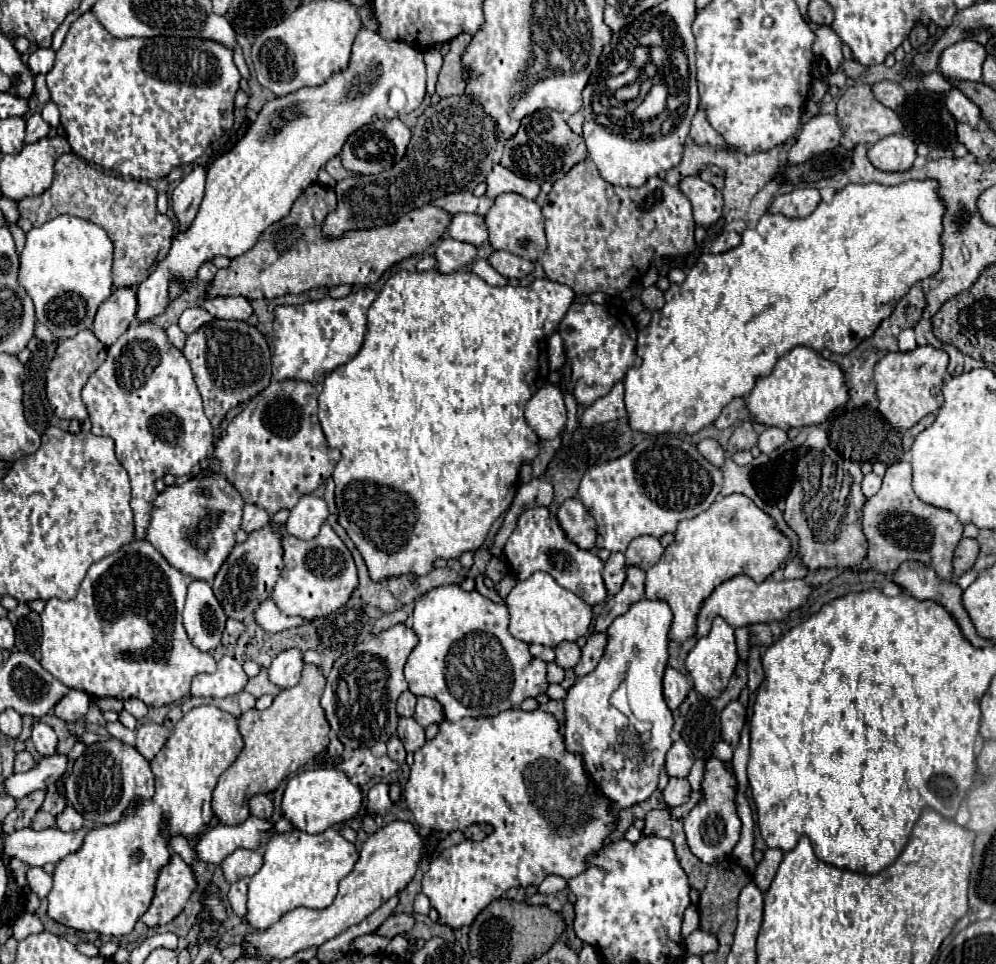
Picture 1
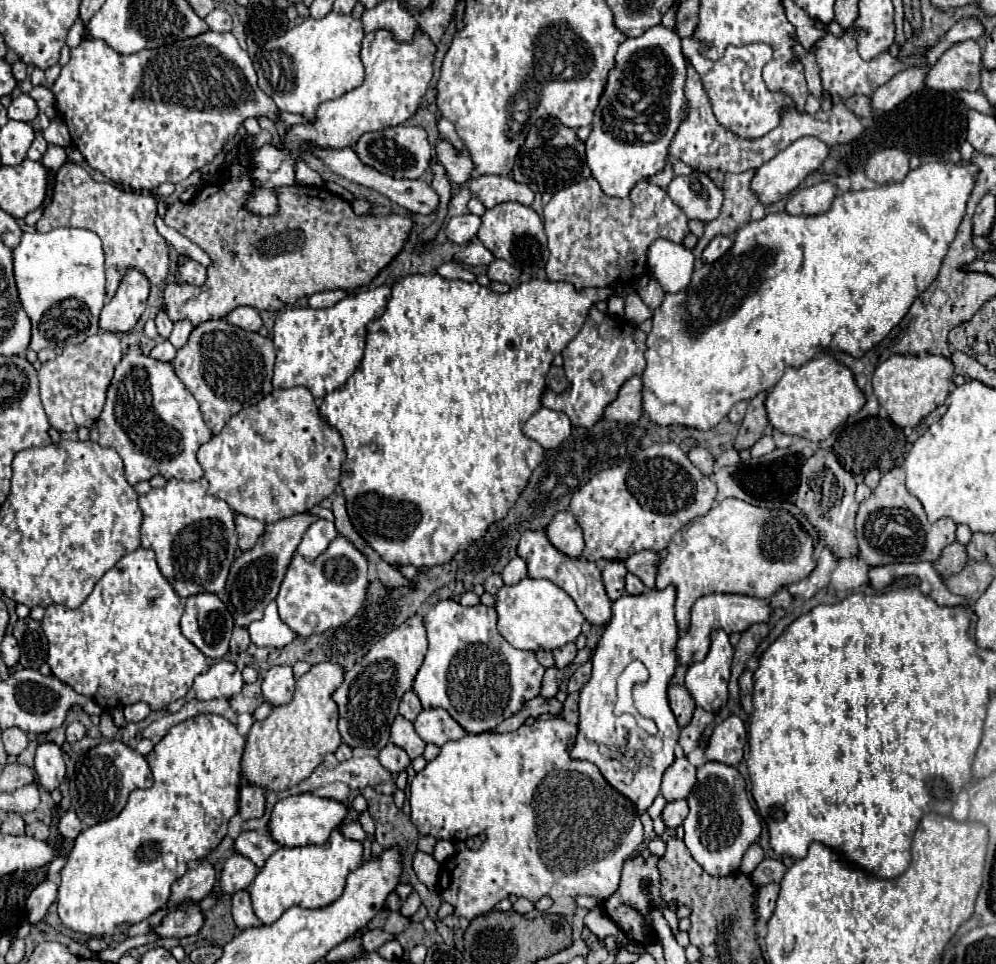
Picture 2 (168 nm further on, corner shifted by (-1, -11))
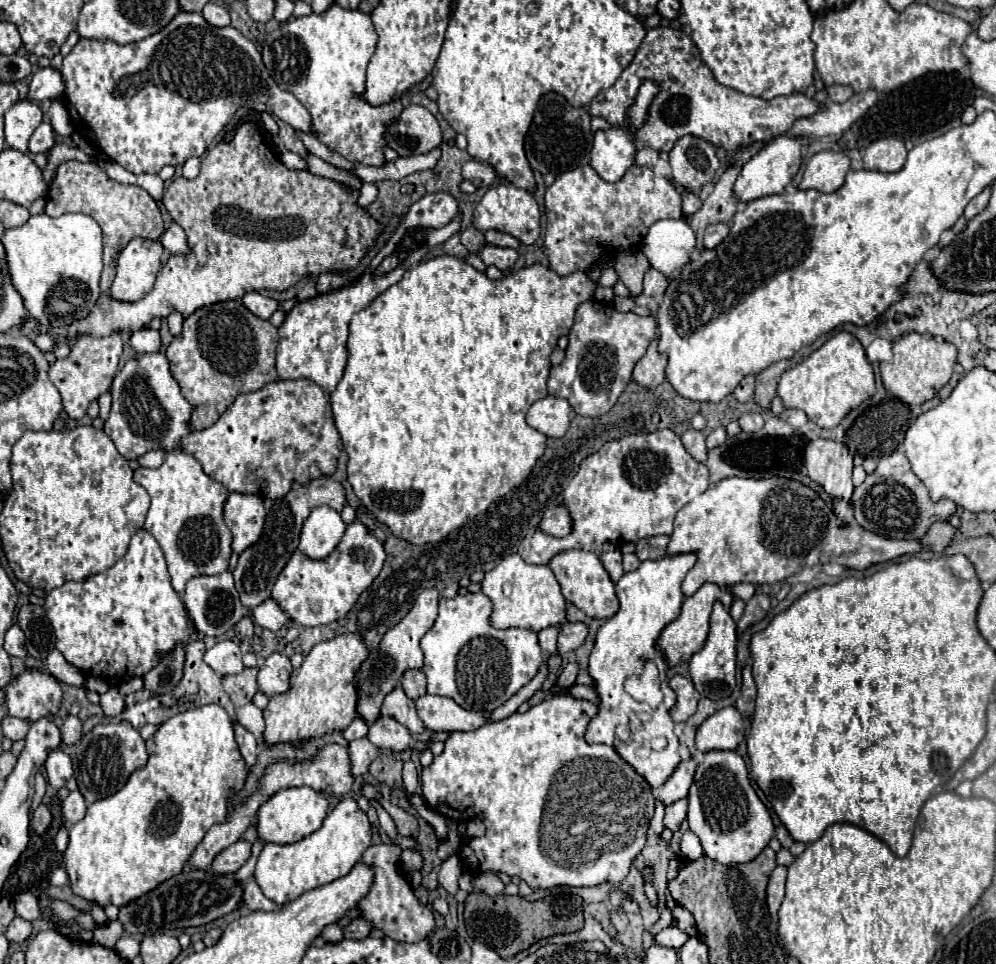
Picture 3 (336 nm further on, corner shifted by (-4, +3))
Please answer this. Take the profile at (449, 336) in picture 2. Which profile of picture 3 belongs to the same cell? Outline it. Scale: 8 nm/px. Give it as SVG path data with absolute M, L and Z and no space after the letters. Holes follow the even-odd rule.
M436 256L436 258L430 258L430 260L422 260L422 262L418 262L416 266L408 268L408 270L404 272L404 278L402 278L398 284L390 286L390 288L388 288L386 292L382 292L368 308L364 308L360 314L356 314L356 316L352 318L352 322L350 322L350 336L348 336L348 352L350 352L350 356L348 356L348 364L346 364L346 370L344 370L342 380L338 382L338 386L334 388L334 392L330 394L330 404L332 404L332 410L334 410L336 428L338 428L338 432L340 432L344 450L346 450L346 454L348 454L348 482L352 484L354 494L356 494L358 500L366 506L366 510L368 510L380 524L388 526L390 532L392 532L396 538L402 538L402 540L406 540L406 542L410 542L410 544L432 544L432 542L444 540L450 532L454 532L456 528L460 528L462 524L466 524L468 520L472 520L474 516L486 512L490 504L494 504L500 496L504 496L504 494L508 494L512 488L516 488L516 486L530 474L530 470L534 468L536 460L544 454L544 448L546 448L546 436L544 436L542 432L534 430L532 426L528 426L526 420L524 420L524 416L526 416L528 408L530 408L536 400L540 400L540 398L544 398L544 396L548 394L548 392L546 392L546 380L548 380L548 372L550 372L550 354L552 354L552 350L556 348L558 338L560 338L560 336L566 336L566 334L570 332L570 328L572 328L572 324L574 324L576 308L578 308L582 302L590 300L596 288L614 286L616 282L618 282L618 274L616 274L614 268L604 268L602 274L600 274L600 278L598 278L598 280L592 280L592 278L588 276L588 272L574 272L574 274L570 274L570 276L558 276L552 268L542 266L542 264L532 264L532 266L520 268L520 270L516 270L516 272L512 272L512 274L500 278L500 280L490 280L484 272L478 272L476 268L472 268L470 264L466 264L466 262L460 260L460 258L454 258L454 256Z

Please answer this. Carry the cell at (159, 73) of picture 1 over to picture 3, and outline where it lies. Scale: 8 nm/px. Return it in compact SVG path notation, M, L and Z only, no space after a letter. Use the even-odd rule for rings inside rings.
M180 12L160 32L134 44L80 38L72 52L64 56L60 72L66 84L64 104L72 128L132 174L158 174L166 164L178 166L192 156L202 156L240 106L268 114L272 112L294 130L316 136L312 116L290 92L276 86L266 72L254 42L234 26L210 26L200 12Z

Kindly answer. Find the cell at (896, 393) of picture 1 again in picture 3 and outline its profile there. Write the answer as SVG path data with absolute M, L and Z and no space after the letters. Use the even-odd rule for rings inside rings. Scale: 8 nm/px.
M906 334L892 346L894 358L890 362L880 362L880 374L884 388L890 390L896 398L908 406L920 406L926 400L934 398L942 386L948 384L954 364L956 364L956 346L944 340L934 340L922 334Z

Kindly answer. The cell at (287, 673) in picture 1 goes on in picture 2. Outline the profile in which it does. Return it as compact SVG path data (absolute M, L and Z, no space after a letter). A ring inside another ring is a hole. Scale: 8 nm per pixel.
M273 666L261 684L263 698L271 706L289 704L293 698L293 690L295 690L295 678L289 666Z

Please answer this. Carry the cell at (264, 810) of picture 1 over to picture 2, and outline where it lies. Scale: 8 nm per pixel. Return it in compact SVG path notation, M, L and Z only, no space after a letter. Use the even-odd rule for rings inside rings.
M241 778L241 798L239 798L239 814L243 820L261 818L265 812L265 790Z

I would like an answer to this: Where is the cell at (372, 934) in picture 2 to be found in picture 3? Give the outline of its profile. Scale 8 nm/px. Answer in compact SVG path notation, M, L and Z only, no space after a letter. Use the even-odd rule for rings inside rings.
M356 918L344 928L344 938L362 940L362 938L370 936L370 930L372 930L372 924L366 918Z

